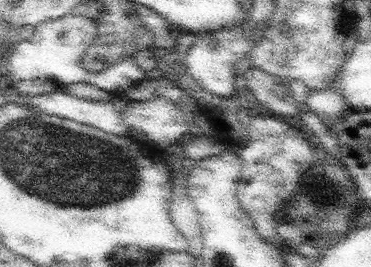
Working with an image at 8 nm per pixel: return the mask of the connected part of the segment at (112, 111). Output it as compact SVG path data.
M58 88L50 94L33 96L26 105L36 111L94 126L107 134L121 136L129 132L127 123L124 123L124 118L112 101L83 100L68 94L64 88Z

